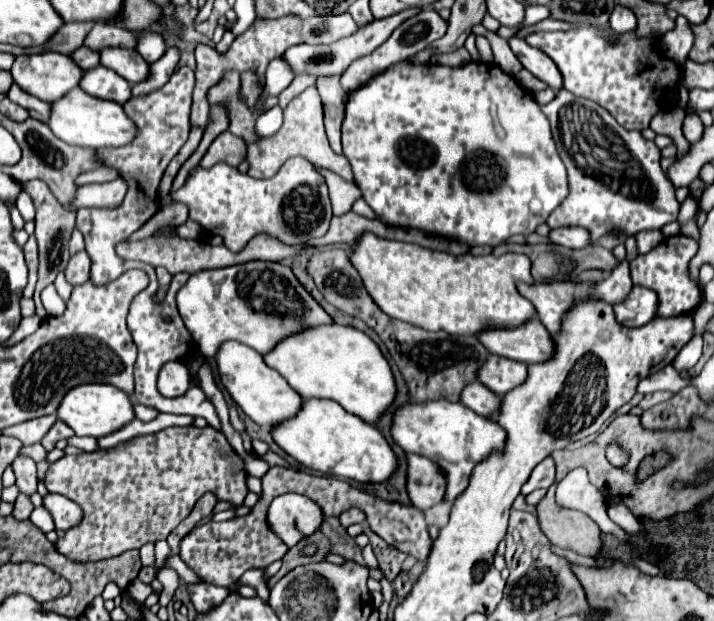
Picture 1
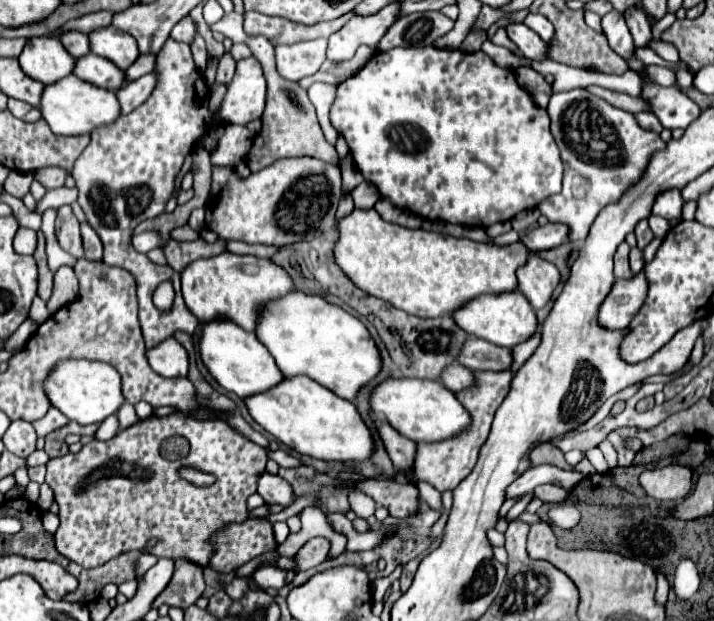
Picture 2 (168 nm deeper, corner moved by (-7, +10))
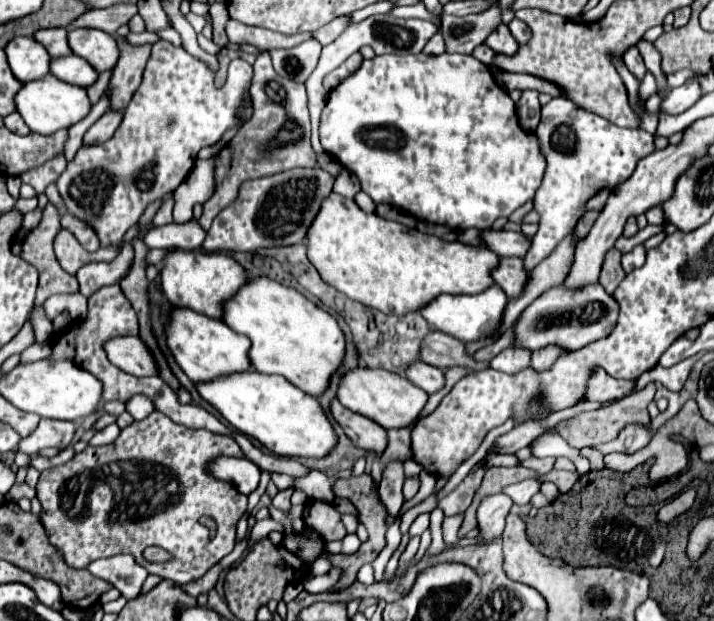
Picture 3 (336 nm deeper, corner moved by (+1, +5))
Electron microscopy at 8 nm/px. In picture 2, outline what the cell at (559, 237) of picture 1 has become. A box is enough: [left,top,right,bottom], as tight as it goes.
[519,224,569,254]

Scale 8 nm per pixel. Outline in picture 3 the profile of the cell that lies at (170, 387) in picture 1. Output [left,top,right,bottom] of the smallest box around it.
[107,337,159,377]

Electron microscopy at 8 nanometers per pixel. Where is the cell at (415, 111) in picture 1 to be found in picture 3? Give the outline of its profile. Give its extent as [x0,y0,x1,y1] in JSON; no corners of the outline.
[321,53,547,229]

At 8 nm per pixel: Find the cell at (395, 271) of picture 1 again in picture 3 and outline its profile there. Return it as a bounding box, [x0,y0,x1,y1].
[307,193,499,315]

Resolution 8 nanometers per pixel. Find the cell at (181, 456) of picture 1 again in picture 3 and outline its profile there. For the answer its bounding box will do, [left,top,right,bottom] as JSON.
[37,411,247,583]

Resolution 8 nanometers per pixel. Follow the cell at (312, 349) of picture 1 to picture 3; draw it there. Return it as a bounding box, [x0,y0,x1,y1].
[223,277,345,397]

